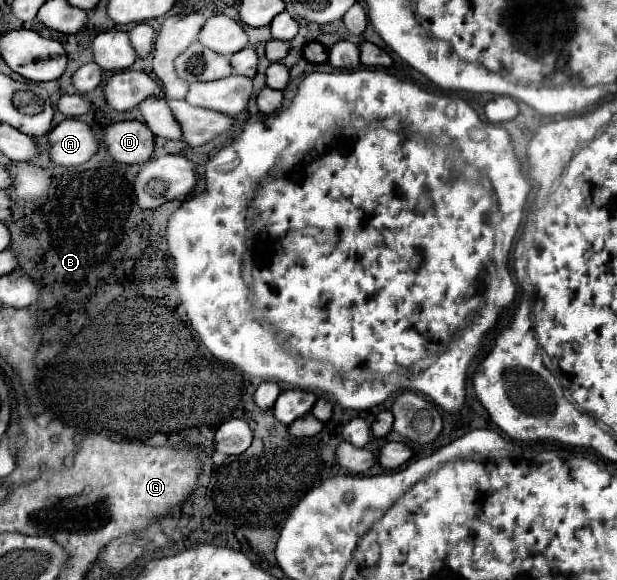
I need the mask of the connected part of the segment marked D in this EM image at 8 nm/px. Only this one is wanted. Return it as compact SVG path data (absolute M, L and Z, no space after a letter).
M118 121L104 129L108 155L118 163L144 163L154 151L154 135L140 121Z

